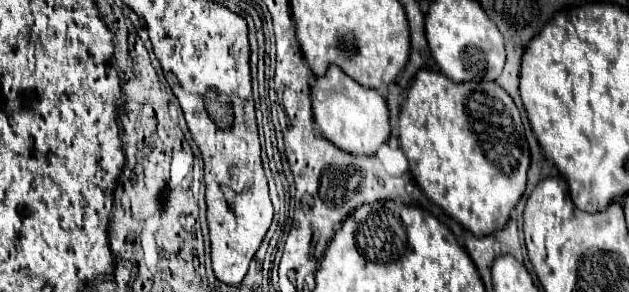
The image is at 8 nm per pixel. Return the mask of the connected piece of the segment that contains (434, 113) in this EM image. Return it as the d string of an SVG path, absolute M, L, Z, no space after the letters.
M419 71L411 83L407 101L401 109L399 141L409 161L409 169L413 173L415 183L445 213L457 219L475 237L487 237L493 231L505 227L511 209L517 205L519 197L525 191L529 147L525 141L525 129L519 111L513 99L497 83L453 83L439 71Z

